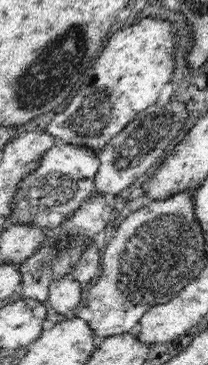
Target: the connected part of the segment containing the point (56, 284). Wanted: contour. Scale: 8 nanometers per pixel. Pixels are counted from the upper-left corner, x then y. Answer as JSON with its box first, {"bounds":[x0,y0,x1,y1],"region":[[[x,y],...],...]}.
{"bounds":[49,275,83,314],"region":[[[67,275],[50,282],[49,304],[59,314],[65,314],[69,310],[76,310],[77,305],[83,302],[81,290],[83,284],[75,277]]]}

